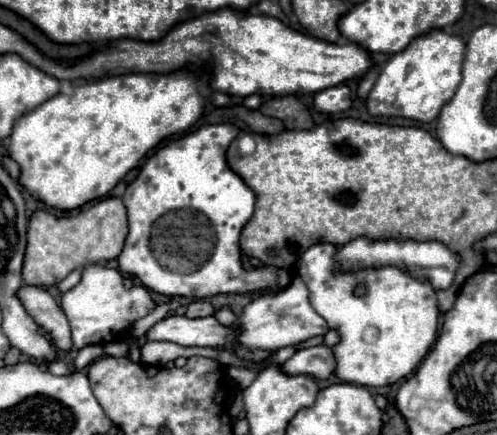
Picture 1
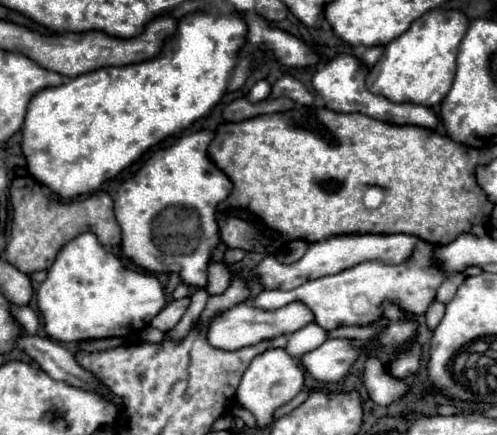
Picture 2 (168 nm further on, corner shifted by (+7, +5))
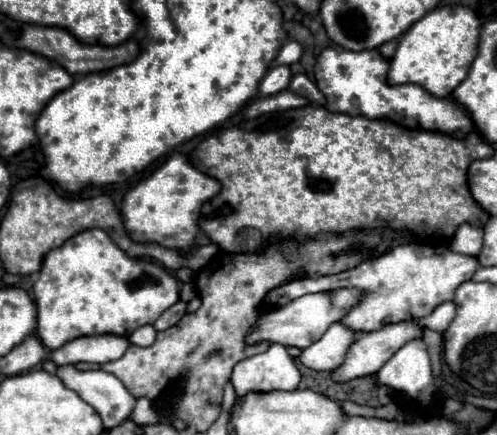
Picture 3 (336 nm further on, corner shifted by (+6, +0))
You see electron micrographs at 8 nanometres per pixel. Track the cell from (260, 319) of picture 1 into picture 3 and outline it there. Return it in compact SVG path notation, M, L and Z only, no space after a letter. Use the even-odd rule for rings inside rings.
M403 243L379 255L377 259L367 259L357 267L343 271L341 275L325 275L321 279L295 279L281 287L275 287L267 293L265 303L271 309L279 309L289 303L289 299L297 299L307 293L321 291L337 291L341 287L361 289L361 299L353 305L341 319L341 323L355 331L377 331L389 323L401 323L417 317L429 315L439 303L451 301L455 289L469 281L479 267L477 257L467 257L455 251L449 251L439 245L423 245L423 243Z

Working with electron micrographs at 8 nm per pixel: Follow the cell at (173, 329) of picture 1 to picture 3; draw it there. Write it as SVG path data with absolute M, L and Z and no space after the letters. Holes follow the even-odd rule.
M339 289L339 291L331 291L331 293L303 295L303 297L295 299L293 303L287 303L285 307L261 313L257 323L249 329L245 343L255 345L261 341L269 341L269 343L281 343L285 347L305 349L307 345L315 343L327 331L329 325L337 323L359 301L359 295L361 293L357 289Z

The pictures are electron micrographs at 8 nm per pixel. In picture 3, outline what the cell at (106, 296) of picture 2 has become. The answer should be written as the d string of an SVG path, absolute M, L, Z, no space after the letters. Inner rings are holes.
M87 229L45 257L39 279L33 285L33 293L37 303L37 337L45 347L53 351L77 337L101 333L131 337L135 329L153 325L161 313L179 301L179 281L153 261L127 257L103 229Z

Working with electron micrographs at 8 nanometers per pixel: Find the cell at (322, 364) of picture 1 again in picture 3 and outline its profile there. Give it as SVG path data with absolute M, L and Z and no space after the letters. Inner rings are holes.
M405 321L385 325L379 331L363 333L363 337L359 335L351 343L345 361L331 373L333 381L345 383L355 377L377 373L383 367L383 363L395 355L399 347L403 347L411 339L421 337L421 333L421 327L417 327L413 321Z

